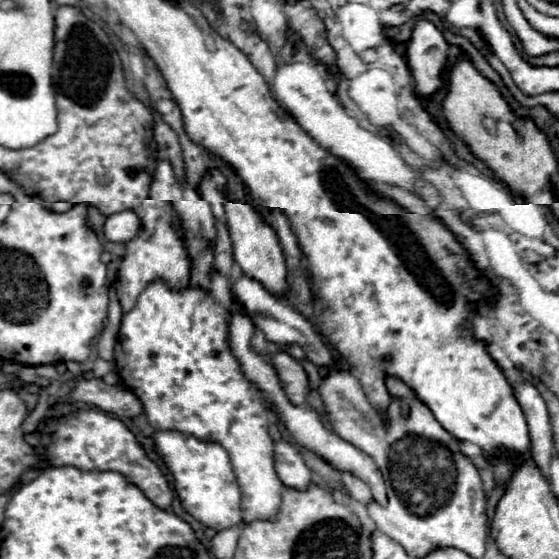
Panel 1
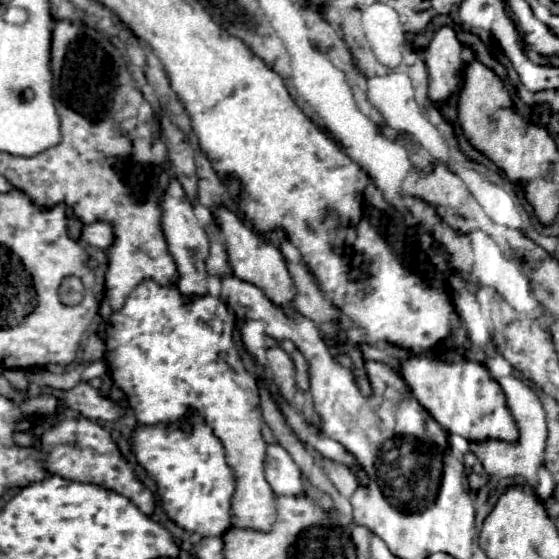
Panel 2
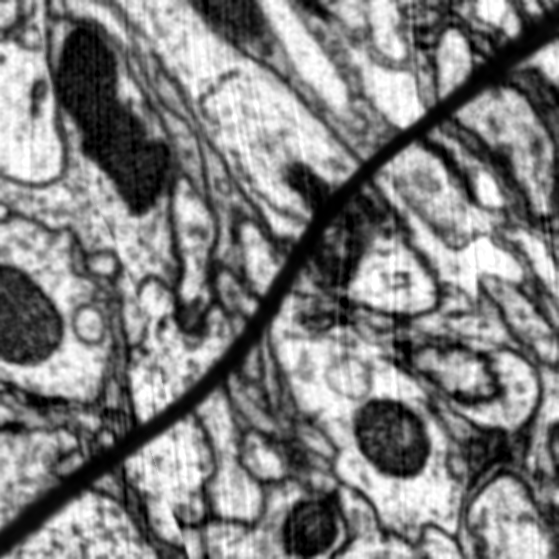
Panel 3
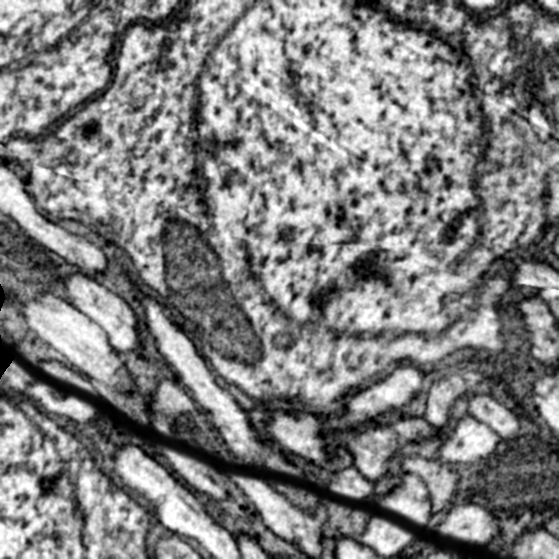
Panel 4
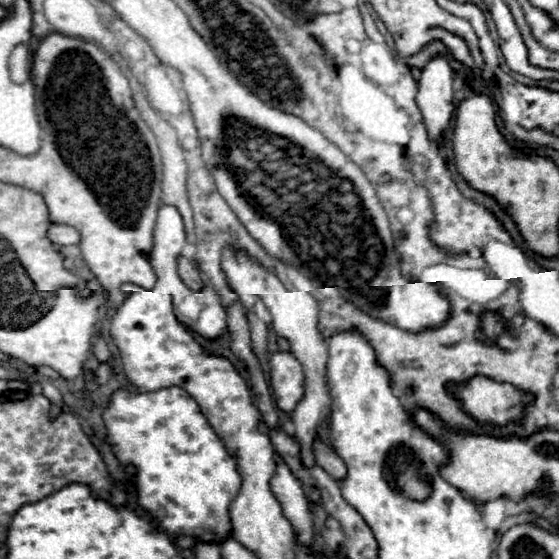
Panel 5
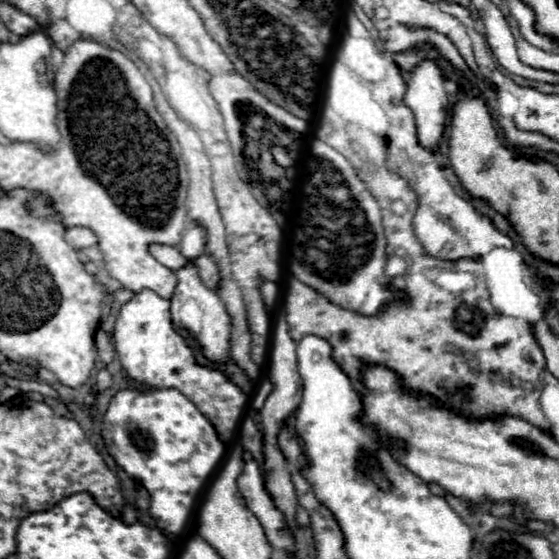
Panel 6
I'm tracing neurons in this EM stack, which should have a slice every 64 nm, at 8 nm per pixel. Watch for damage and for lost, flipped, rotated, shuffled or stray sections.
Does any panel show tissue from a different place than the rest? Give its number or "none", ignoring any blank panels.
4

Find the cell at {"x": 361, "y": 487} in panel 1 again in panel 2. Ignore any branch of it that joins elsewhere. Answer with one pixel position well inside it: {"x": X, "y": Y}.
{"x": 340, "y": 476}

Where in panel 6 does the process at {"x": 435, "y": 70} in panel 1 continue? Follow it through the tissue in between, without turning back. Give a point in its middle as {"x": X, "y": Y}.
{"x": 428, "y": 98}

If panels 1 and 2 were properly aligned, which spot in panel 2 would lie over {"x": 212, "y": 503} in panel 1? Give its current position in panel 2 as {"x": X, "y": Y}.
{"x": 202, "y": 507}

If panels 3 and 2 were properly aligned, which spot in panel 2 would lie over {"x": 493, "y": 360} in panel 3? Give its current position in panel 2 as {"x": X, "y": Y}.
{"x": 494, "y": 386}

